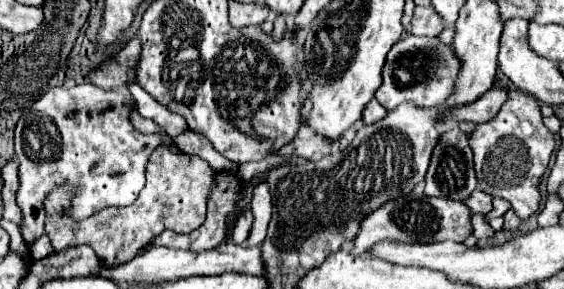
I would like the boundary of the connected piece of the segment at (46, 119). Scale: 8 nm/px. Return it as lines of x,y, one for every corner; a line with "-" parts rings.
84,83
84,85
74,85
70,89
54,87
44,97
40,97
28,111
22,113
16,125
16,157
20,161
20,189
16,199
18,207
24,211
24,221
20,225
20,231
26,245
44,235
44,219
46,219
44,199
56,185
62,183
76,185
78,191
76,197
72,199
72,209
68,211
68,215
72,215
74,219
84,219
108,205
122,207
134,203
146,181
144,167
148,163
148,157
158,145
162,145
162,139
158,139
158,135
142,135
140,131
134,131
134,125
130,123
132,107
136,109
128,89
104,91
92,83

